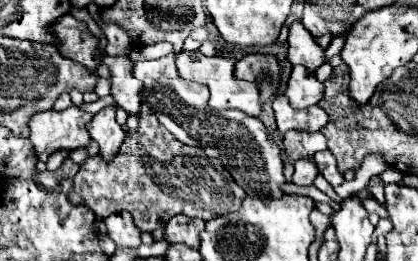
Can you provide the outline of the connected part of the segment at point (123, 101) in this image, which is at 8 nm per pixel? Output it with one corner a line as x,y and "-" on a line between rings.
103,55
103,63
111,69
111,97
129,115
137,115
141,105
139,93
143,85
133,77
133,61
127,55

